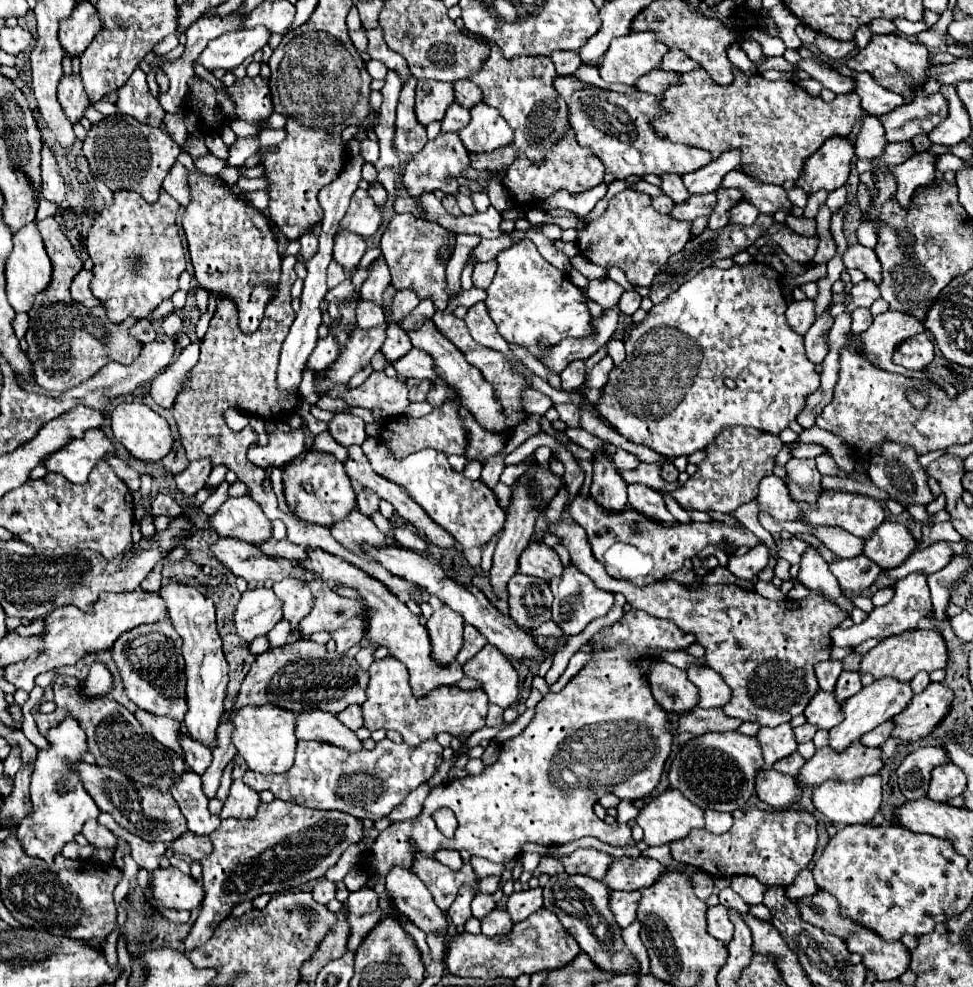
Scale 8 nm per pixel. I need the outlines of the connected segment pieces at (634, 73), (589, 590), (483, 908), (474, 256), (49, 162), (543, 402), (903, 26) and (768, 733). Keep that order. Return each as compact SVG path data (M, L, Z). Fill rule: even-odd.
M653 33L625 35L611 41L603 55L599 75L609 83L633 85L639 77L647 75L647 71L657 69L665 53L667 45L659 43Z
M573 565L565 567L563 575L555 579L555 583L551 583L551 593L555 597L553 599L553 621L565 631L565 635L581 633L589 621L597 617L605 617L613 605L613 595L609 591L595 587L593 579L589 579L589 575L581 573Z
M479 893L471 903L471 911L477 919L483 919L483 915L491 913L493 909L495 909L495 899L489 893Z
M515 229L513 233L503 233L503 235L497 237L497 239L483 239L483 241L471 251L469 259L475 261L475 263L491 261L491 259L497 257L499 251L505 251L507 247L513 245L513 237L515 237L515 239L525 239L525 235L527 235L525 231L517 231L517 229Z
M43 145L41 157L41 195L47 201L61 203L65 199L65 183L55 163L55 157L51 155L51 149L47 149L47 145Z
M527 389L527 391L523 393L523 405L527 407L527 413L539 413L539 415L543 415L543 413L547 413L547 409L549 409L553 403L551 403L551 399L549 399L547 395L543 395L541 391L537 391L537 389Z
M897 19L895 21L899 31L905 33L905 35L917 35L919 31L925 31L931 29L930 26L926 25L923 20L918 22L905 21L905 19Z
M783 723L779 727L761 727L757 733L757 739L763 749L765 757L765 769L773 769L773 763L779 759L785 759L797 751L797 739L789 723Z

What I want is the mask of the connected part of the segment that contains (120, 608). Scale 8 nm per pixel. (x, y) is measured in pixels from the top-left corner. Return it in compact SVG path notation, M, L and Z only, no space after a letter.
M125 591L125 593L103 593L97 603L91 605L91 611L79 611L77 607L63 605L45 615L45 629L43 629L43 647L37 657L29 657L25 661L7 665L3 669L3 675L9 683L13 683L17 689L31 691L35 687L35 677L39 673L59 669L63 665L75 665L79 659L91 653L107 651L117 641L117 637L133 627L139 627L143 623L155 623L165 619L167 607L157 593L147 591Z

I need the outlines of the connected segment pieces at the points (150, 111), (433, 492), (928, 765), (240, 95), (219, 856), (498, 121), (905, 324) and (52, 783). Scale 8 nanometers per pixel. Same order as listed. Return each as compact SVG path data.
M137 69L129 77L129 81L123 87L119 87L115 105L119 107L119 111L123 115L131 115L139 123L145 123L151 127L159 127L163 123L163 117L165 117L163 107L149 93L143 69Z
M379 435L369 437L361 447L375 473L403 487L409 497L419 503L437 525L449 531L455 541L463 545L463 549L485 547L497 533L503 531L505 511L499 507L495 493L483 481L469 481L467 477L457 473L441 451L425 449L411 453L399 461L391 455L391 449Z
M919 747L909 753L897 769L899 789L907 801L915 801L927 795L931 771L937 765L947 763L947 753L939 747Z
M245 77L237 79L231 87L227 87L229 99L235 103L235 117L265 127L265 121L273 115L269 79L265 77Z
M275 799L273 803L261 803L255 819L223 819L209 837L215 849L201 861L205 901L185 939L185 955L211 939L215 927L231 915L235 905L253 901L263 893L283 893L323 877L351 843L363 839L363 823L341 811L311 811L297 803Z
M479 103L471 109L471 123L459 131L459 137L467 151L489 153L509 145L513 141L513 131L499 111Z
M885 311L883 315L877 315L873 319L873 325L859 335L861 347L859 353L865 355L869 361L873 361L877 367L887 369L893 373L903 373L906 377L920 380L929 380L922 371L910 371L893 364L892 357L895 347L903 343L905 339L923 333L925 327L921 321L917 321L913 315L903 315L899 311Z
M65 717L57 727L49 729L47 733L49 747L37 753L35 769L31 775L31 801L33 811L21 821L17 835L21 845L29 855L43 859L45 863L53 863L53 857L61 853L63 845L73 841L87 819L99 817L99 807L87 795L85 787L81 785L79 773L71 769L71 763L83 761L87 749L87 735L81 729L75 717Z

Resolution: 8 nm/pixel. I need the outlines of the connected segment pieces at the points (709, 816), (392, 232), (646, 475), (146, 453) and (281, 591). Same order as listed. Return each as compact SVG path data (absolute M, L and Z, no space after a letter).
M705 811L705 829L711 833L727 833L733 825L731 813L719 813L719 811Z
M395 215L389 223L385 235L381 237L381 251L389 263L393 283L397 289L411 287L419 299L431 297L435 307L443 311L447 307L447 283L445 283L445 263L439 261L439 247L445 243L455 243L455 235L443 229L439 223L419 223L413 215Z
M641 463L634 470L617 469L627 484L641 483L654 490L667 489L673 491L679 485L679 482L667 483L660 476L661 467L655 464Z
M121 403L111 415L111 429L113 429L115 439L133 457L143 459L143 461L161 461L173 449L173 443L175 443L169 423L161 415L157 415L151 407L141 405L141 403Z
M283 579L273 583L275 595L283 601L283 617L291 623L291 629L311 611L313 607L313 593L311 589L301 583L299 579Z

